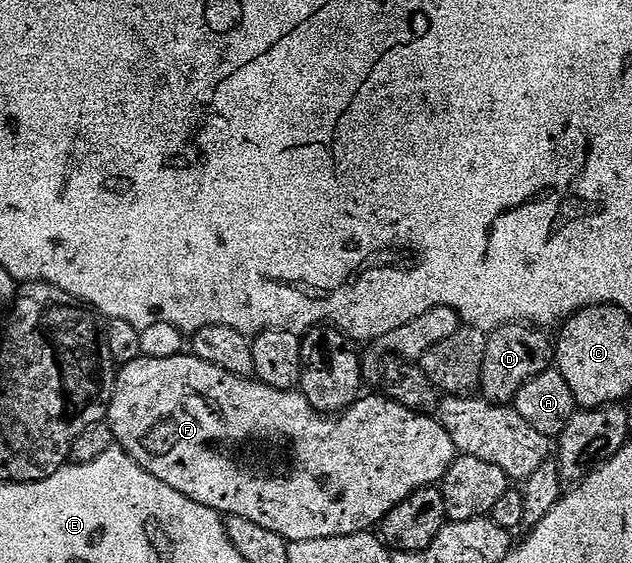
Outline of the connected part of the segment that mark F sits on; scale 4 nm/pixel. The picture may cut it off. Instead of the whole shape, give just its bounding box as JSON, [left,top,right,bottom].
[107,353,455,543]

